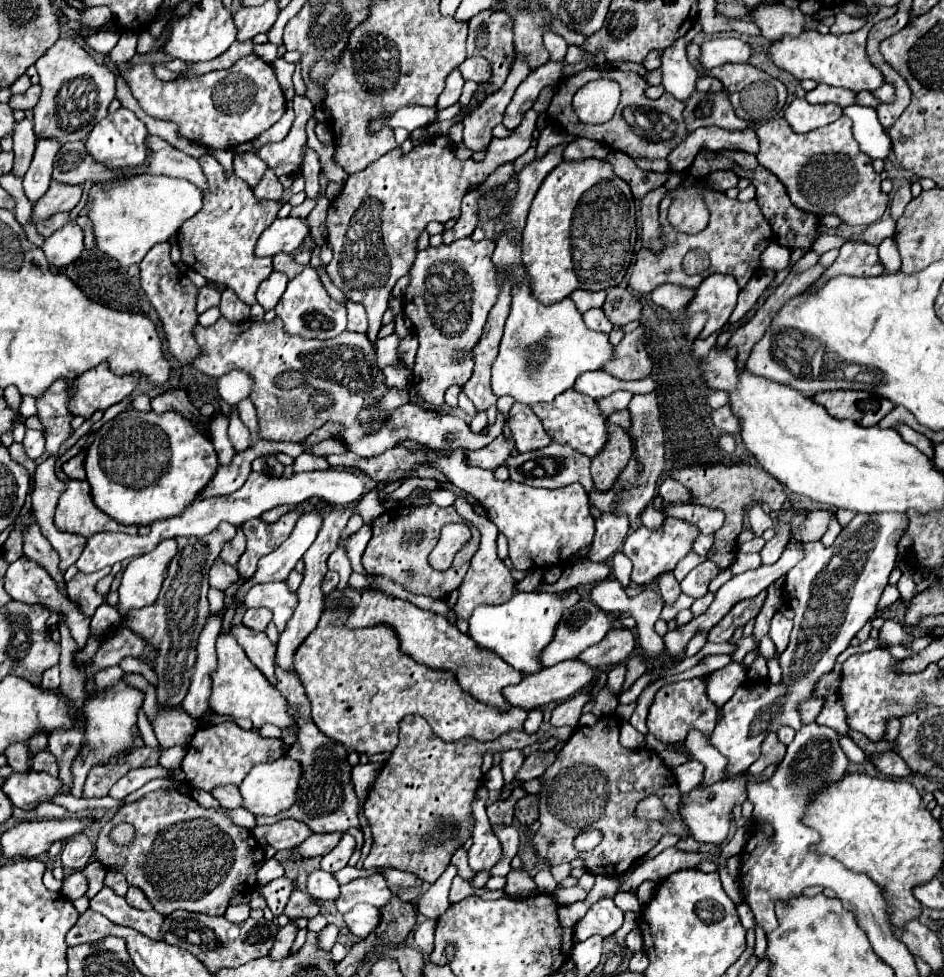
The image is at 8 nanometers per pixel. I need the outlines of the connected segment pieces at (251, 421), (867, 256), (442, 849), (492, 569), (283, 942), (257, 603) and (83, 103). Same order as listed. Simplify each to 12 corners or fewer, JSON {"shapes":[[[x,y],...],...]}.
{"shapes":[[[250,398],[237,405],[241,421],[251,432],[251,445],[259,440],[258,417]],[[851,240],[839,248],[837,260],[815,284],[809,296],[835,276],[879,276],[883,266],[877,246]],[[405,716],[363,804],[365,868],[433,884],[473,832],[483,752],[573,730],[443,742]],[[465,496],[453,506],[481,532],[459,598],[457,618],[481,604],[503,604],[515,580],[497,556],[497,528]],[[297,922],[277,932],[269,956],[287,956],[297,936]],[[287,582],[255,584],[247,608],[269,608],[283,630],[291,620],[297,592]],[[71,38],[35,66],[35,136],[85,140],[117,74]]]}

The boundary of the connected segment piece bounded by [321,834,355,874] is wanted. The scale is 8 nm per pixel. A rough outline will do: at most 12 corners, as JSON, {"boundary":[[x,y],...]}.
{"boundary":[[343,834],[341,842],[321,858],[321,870],[345,868],[353,850],[353,836]]}

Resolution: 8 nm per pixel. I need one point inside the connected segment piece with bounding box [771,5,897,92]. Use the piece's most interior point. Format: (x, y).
(841, 61)

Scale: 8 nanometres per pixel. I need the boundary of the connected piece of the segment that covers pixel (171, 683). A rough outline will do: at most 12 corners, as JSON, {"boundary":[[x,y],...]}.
{"boundary":[[237,532],[179,538],[157,602],[129,628],[159,650],[157,702],[187,694],[209,568]]}

